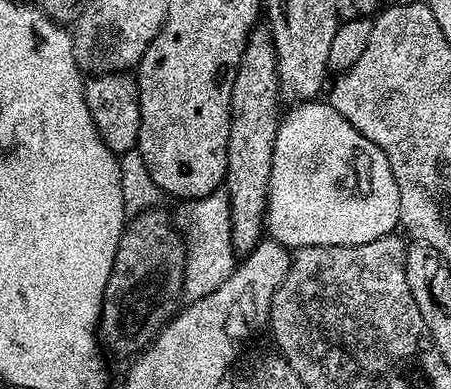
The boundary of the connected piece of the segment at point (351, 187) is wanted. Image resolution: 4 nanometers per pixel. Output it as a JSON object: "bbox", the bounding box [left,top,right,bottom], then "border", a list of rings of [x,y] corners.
{"bbox":[265,100,400,248],"border":[[[312,100],[300,102],[294,108],[288,109],[285,117],[280,121],[277,140],[273,148],[273,168],[269,176],[269,192],[267,193],[267,217],[265,230],[270,237],[288,248],[301,246],[352,246],[353,244],[369,244],[369,240],[377,240],[381,236],[392,233],[400,225],[399,220],[399,189],[397,180],[393,180],[393,172],[389,168],[389,160],[373,140],[361,136],[341,112],[337,112],[327,100]]]}

